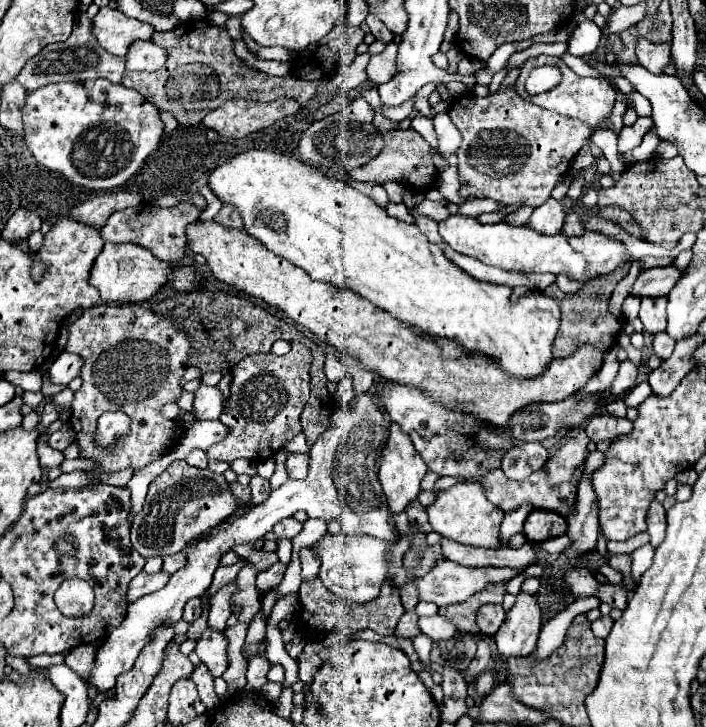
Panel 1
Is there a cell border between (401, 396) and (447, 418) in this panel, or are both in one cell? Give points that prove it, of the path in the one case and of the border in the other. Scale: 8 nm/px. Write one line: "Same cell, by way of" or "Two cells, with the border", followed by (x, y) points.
Same cell, by way of (422, 408)

